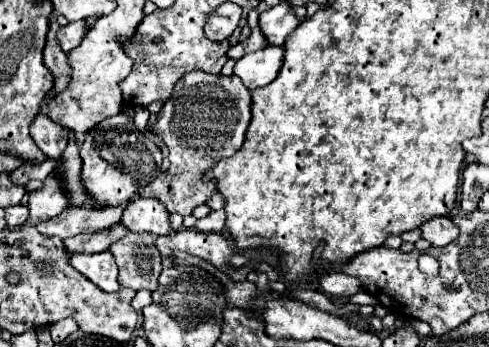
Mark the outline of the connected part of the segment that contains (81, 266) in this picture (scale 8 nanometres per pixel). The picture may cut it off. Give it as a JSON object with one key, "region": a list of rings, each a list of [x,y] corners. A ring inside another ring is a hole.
{"region":[[[110,251],[90,253],[90,255],[88,253],[74,253],[70,261],[76,271],[80,271],[84,277],[88,277],[100,289],[104,289],[108,293],[120,289],[120,283],[116,279],[118,269],[116,269],[116,263],[114,263],[114,257]]]}

